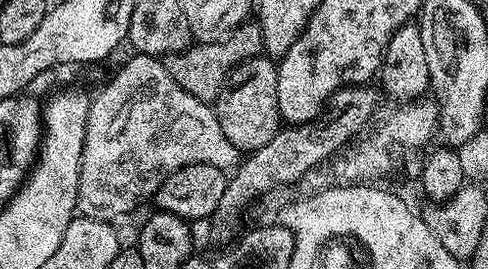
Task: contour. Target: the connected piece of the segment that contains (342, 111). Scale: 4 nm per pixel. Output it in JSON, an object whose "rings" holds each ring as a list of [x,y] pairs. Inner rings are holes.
{"rings":[[[372,84],[344,86],[332,93],[324,109],[320,111],[320,117],[312,122],[285,125],[270,141],[262,144],[262,148],[251,151],[235,167],[234,173],[228,179],[226,192],[222,192],[218,208],[214,208],[210,219],[213,240],[220,242],[219,244],[231,243],[237,237],[236,229],[240,226],[244,209],[255,198],[260,198],[271,190],[280,190],[291,182],[299,183],[304,175],[341,153],[373,121],[372,113],[380,102],[379,97],[381,95],[377,87]]]}

